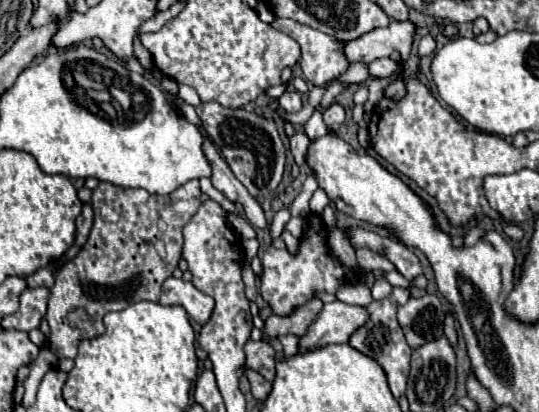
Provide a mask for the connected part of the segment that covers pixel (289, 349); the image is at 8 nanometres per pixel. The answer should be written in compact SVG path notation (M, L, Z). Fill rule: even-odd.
M282 335L278 341L282 343L282 347L284 347L284 355L286 357L292 357L294 353L296 353L296 349L298 349L298 339L300 337L296 337L296 335Z

